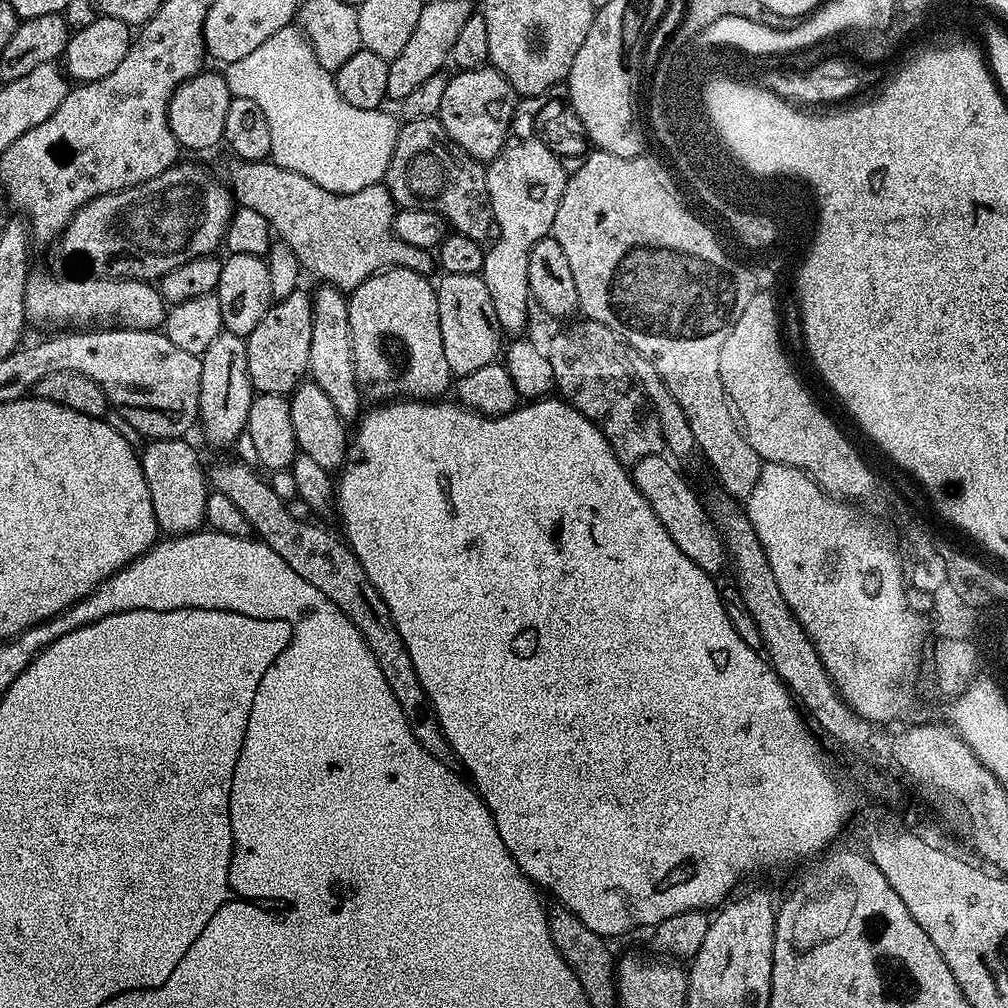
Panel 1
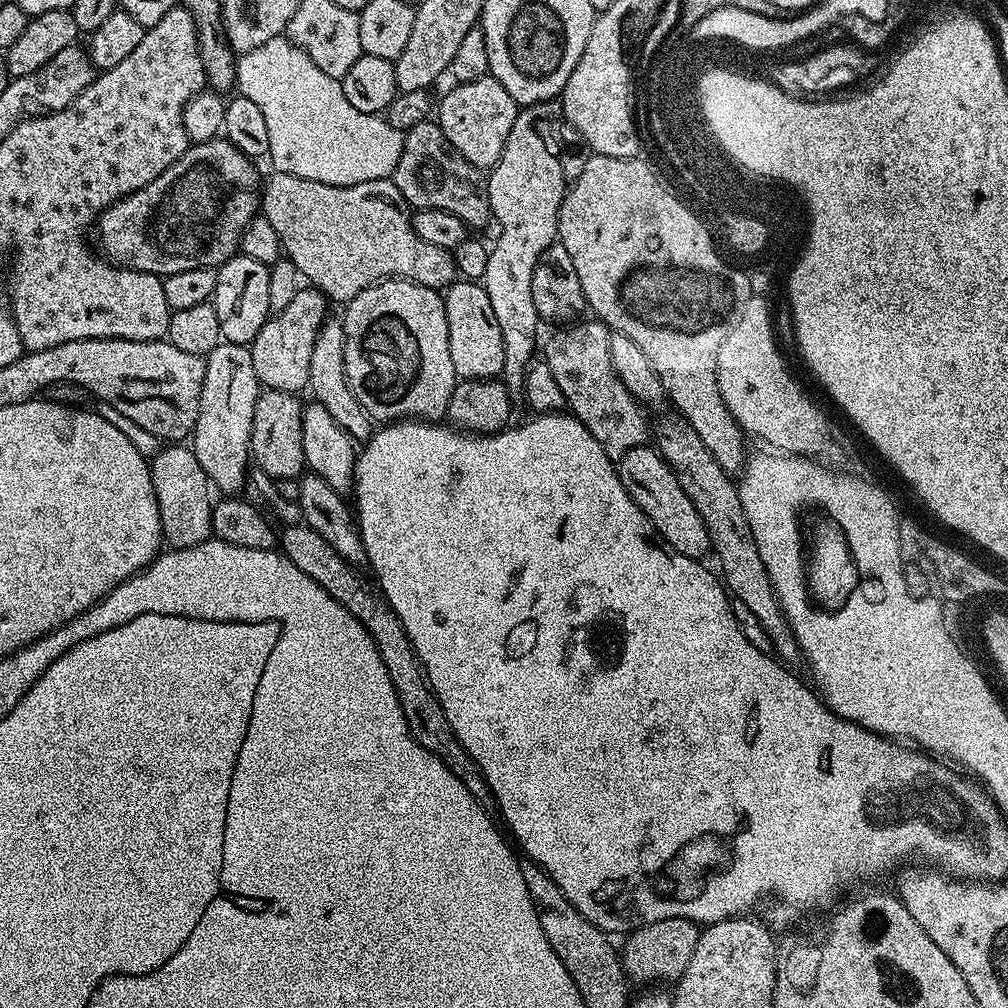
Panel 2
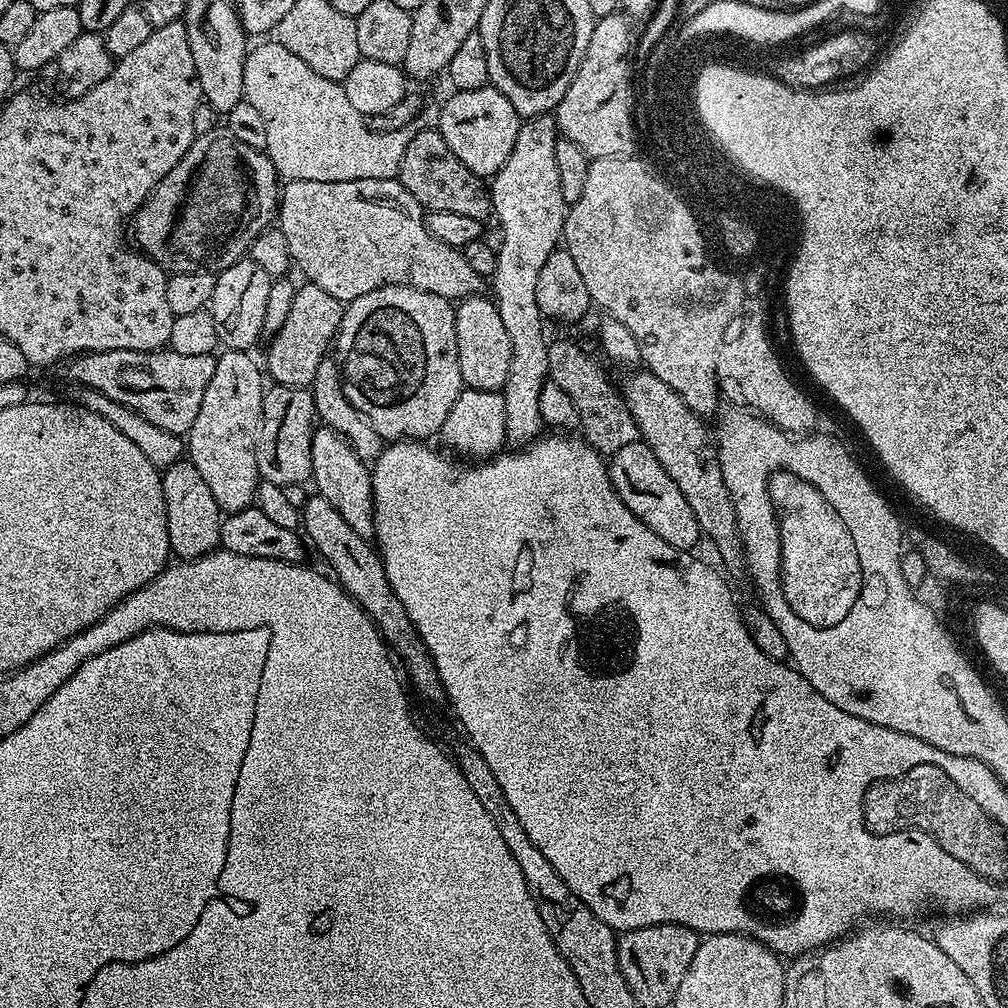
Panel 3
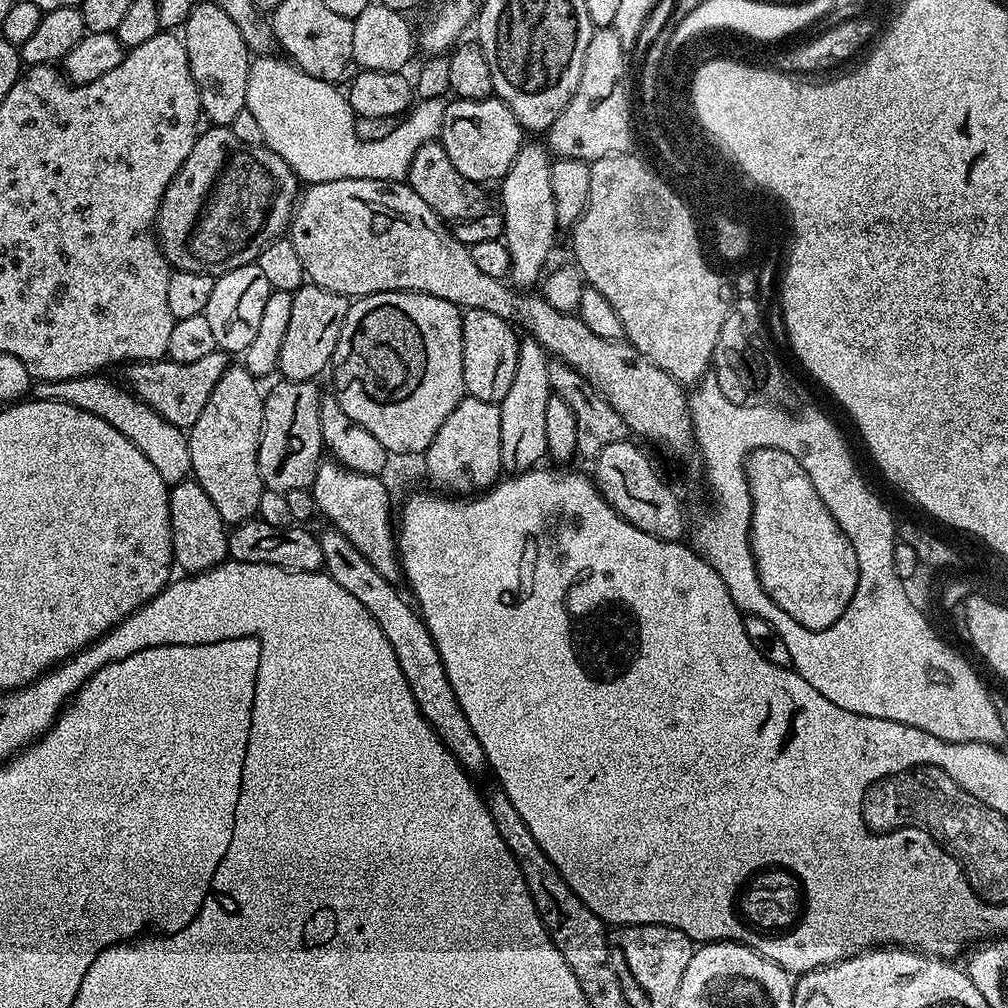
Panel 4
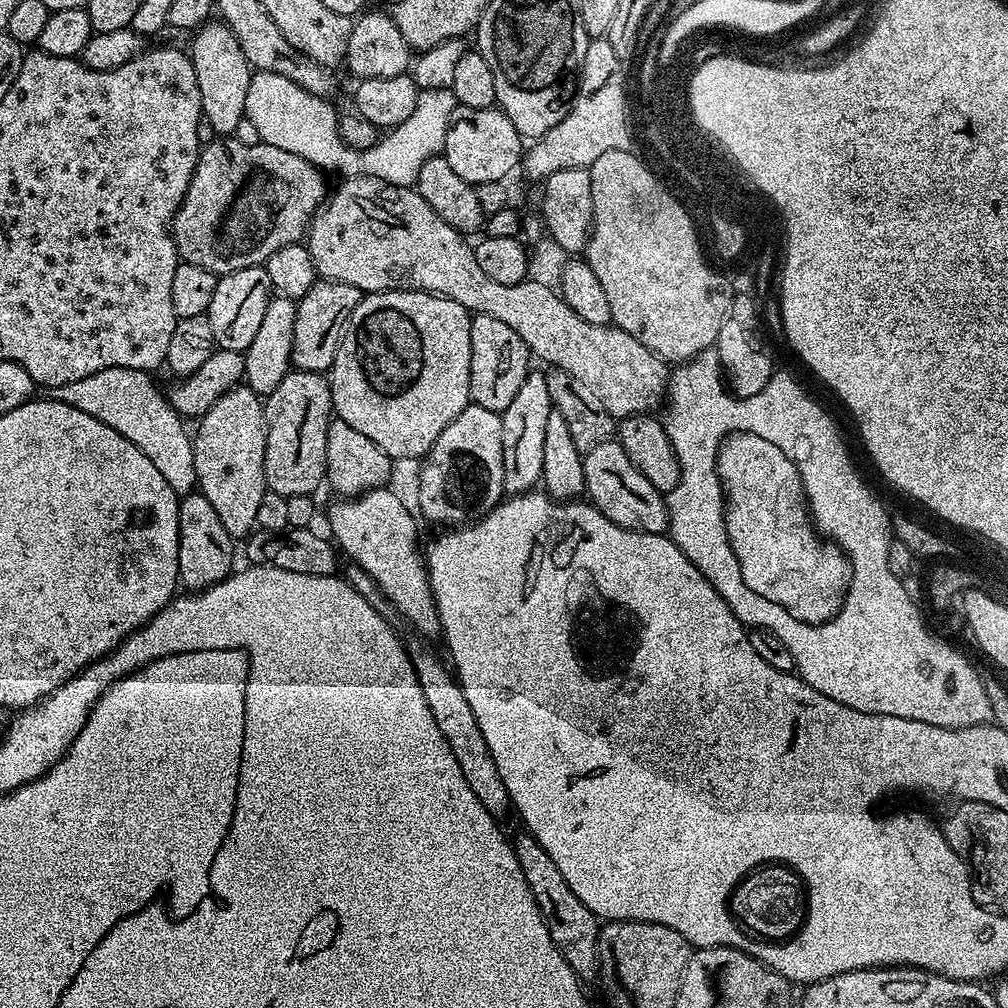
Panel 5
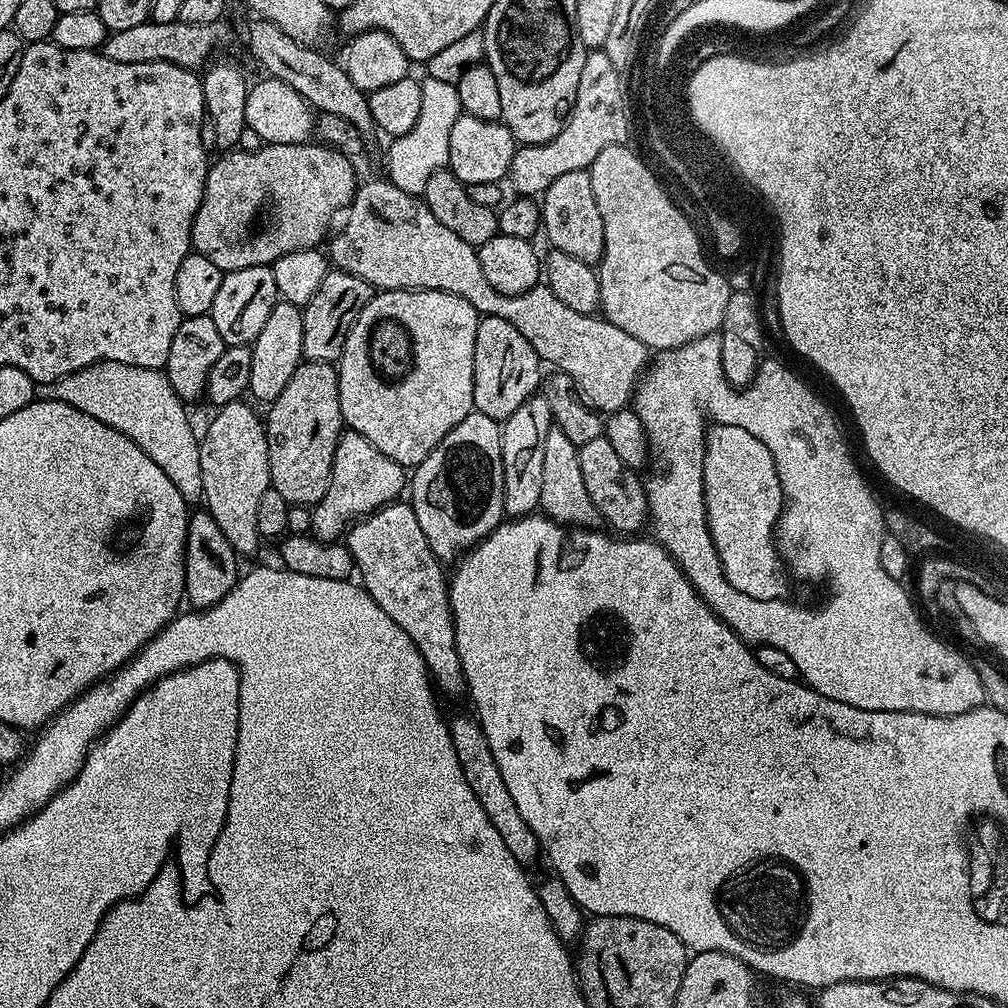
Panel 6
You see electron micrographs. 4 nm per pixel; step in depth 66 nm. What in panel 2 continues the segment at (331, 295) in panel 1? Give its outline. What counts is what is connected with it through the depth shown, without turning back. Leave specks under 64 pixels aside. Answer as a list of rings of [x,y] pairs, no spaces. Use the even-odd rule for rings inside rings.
[[[335,318],[325,321],[318,339],[314,342],[313,357],[310,358],[309,391],[313,392],[313,399],[326,407],[334,420],[346,434],[356,442],[367,442],[372,437],[374,424],[360,402],[349,388],[345,376],[345,334],[343,323]]]

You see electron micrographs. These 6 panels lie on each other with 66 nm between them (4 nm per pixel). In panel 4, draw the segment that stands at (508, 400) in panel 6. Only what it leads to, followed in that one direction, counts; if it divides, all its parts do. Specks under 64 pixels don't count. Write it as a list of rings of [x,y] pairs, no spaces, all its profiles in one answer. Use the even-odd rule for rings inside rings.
[[[467,309],[463,313],[462,322],[462,374],[464,375],[464,390],[467,395],[499,405],[502,398],[510,391],[514,383],[514,374],[518,370],[518,346],[521,337],[516,336],[517,329],[498,314],[490,314],[490,310]]]

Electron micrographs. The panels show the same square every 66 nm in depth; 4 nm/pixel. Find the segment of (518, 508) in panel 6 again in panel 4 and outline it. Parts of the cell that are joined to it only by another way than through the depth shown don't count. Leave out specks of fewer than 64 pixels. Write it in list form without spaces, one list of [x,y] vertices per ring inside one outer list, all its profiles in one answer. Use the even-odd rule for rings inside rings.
[[[521,339],[518,346],[518,370],[506,398],[499,404],[502,430],[500,431],[500,467],[505,473],[531,472],[548,456],[546,446],[546,402],[554,394],[550,386],[550,354],[534,339]]]

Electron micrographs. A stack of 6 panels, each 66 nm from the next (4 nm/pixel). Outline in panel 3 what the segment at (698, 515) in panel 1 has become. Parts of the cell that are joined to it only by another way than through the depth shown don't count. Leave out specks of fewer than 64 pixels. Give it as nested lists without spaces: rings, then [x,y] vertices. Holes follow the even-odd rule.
[[[643,440],[630,442],[630,446],[622,446],[611,453],[607,461],[608,477],[622,502],[626,502],[626,510],[634,514],[643,524],[650,526],[658,538],[670,542],[670,546],[685,550],[695,549],[695,544],[702,540],[698,522],[694,518],[694,510],[690,510],[690,502],[686,502],[682,490],[666,470],[662,470],[662,462],[654,458],[654,450]]]

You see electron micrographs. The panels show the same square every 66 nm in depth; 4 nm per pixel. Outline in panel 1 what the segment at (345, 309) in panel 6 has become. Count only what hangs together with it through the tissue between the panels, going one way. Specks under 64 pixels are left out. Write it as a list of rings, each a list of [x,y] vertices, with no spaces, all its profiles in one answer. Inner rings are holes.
[[[297,290],[275,301],[246,338],[246,366],[257,393],[288,396],[305,379],[310,362],[312,299],[308,292]]]

